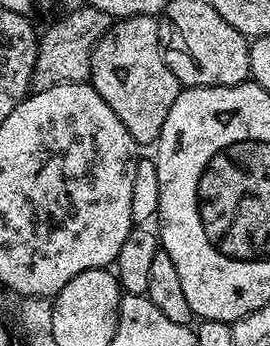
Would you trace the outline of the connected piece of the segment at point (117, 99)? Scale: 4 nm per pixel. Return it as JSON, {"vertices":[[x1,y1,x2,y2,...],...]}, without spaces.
{"vertices":[[133,16,116,19,111,29,99,38,91,52,91,78,89,83,109,102,109,110,121,118,125,130,129,130,135,143,140,146,154,145,161,134,161,126,165,126,165,118,169,114,169,106,177,102,177,94,181,91,179,79,169,70,163,61,163,52,159,48,159,22,154,16]]}

